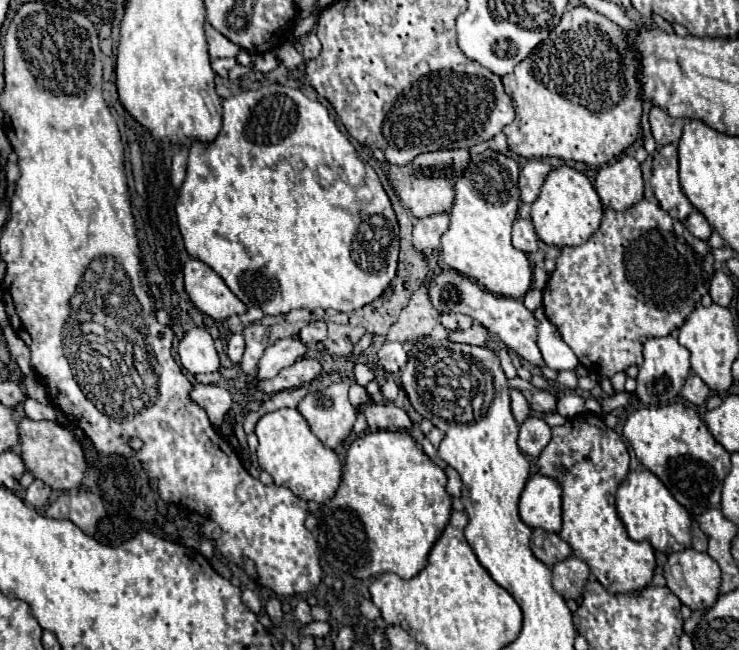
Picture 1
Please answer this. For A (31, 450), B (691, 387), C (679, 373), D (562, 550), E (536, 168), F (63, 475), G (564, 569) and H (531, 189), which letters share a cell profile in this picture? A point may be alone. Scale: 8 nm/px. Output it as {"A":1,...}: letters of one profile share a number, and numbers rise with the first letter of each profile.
{"A":1,"B":2,"C":3,"D":4,"E":5,"F":1,"G":6,"H":5}

